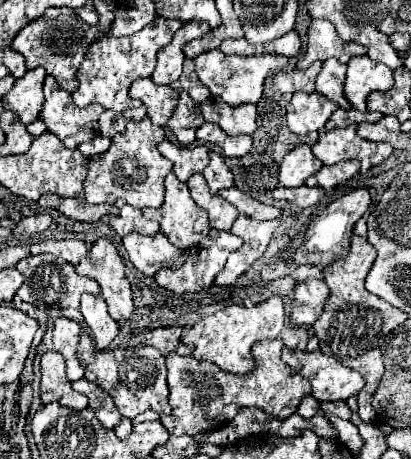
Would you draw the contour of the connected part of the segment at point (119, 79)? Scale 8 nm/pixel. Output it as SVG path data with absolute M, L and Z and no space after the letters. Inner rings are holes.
M159 17L135 35L121 37L121 39L107 37L107 35L99 37L87 49L85 59L77 71L79 89L73 93L75 105L85 107L89 103L99 103L105 109L113 109L113 111L127 111L127 109L141 105L127 95L131 83L139 77L151 77L151 73L155 69L155 61L157 61L157 51L173 39L175 31L182 25L181 21Z

